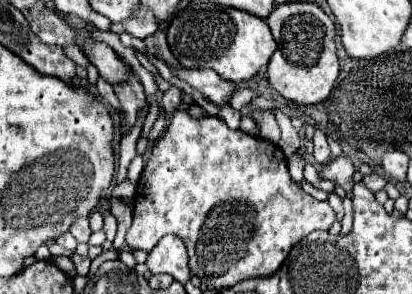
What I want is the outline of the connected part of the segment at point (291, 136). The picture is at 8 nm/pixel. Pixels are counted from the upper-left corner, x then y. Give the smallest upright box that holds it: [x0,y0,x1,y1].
[275,111,301,155]

